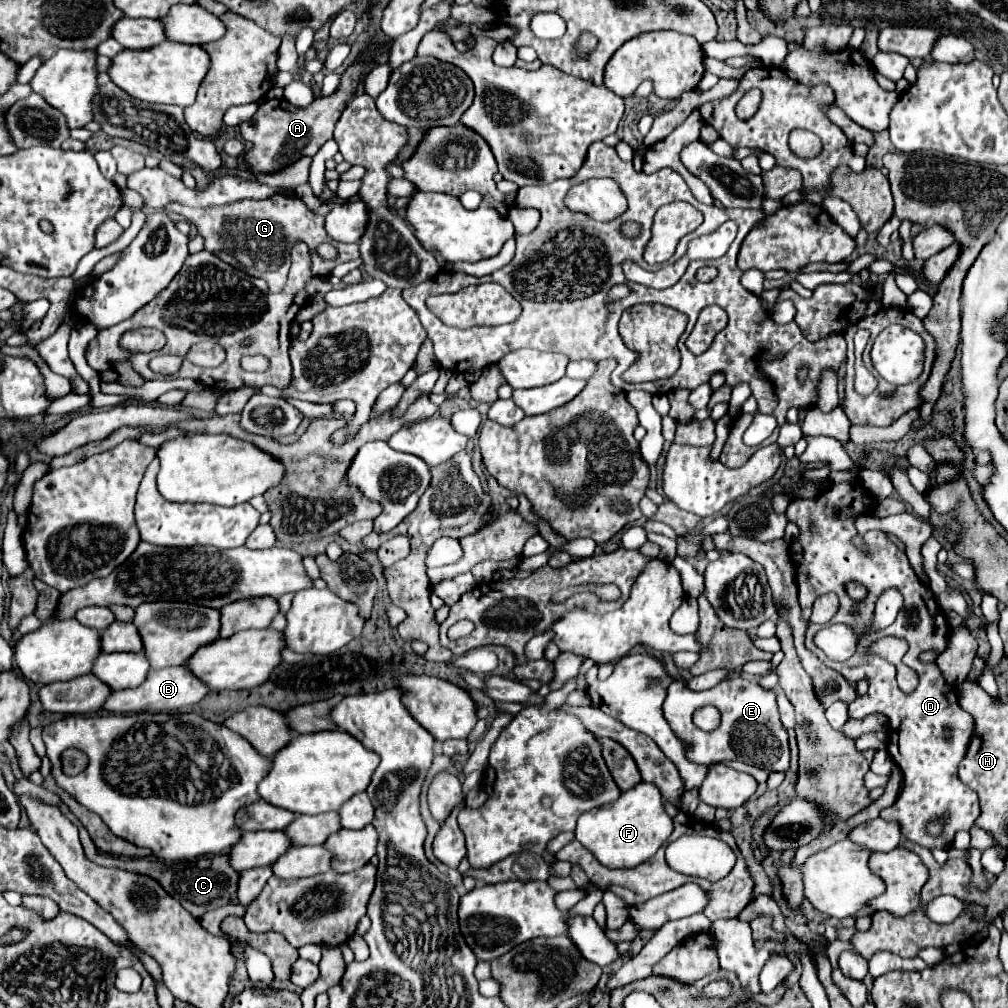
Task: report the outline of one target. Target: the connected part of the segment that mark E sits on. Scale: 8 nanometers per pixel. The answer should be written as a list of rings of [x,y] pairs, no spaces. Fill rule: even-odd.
[[[737,676],[731,680],[723,680],[715,688],[703,692],[691,692],[687,690],[685,682],[673,682],[667,688],[663,714],[675,736],[683,740],[687,760],[695,764],[711,766],[725,760],[741,760],[767,772],[787,772],[791,766],[789,736],[779,718],[777,692],[761,688],[755,680]],[[707,704],[713,704],[721,712],[721,726],[713,732],[699,730],[691,720],[693,710]]]

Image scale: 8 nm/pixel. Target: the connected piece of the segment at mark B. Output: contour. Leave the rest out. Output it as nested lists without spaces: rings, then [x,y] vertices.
[[[183,666],[175,668],[151,668],[147,674],[147,680],[131,690],[119,690],[111,692],[111,696],[105,700],[103,710],[115,712],[115,714],[135,714],[135,712],[177,712],[185,706],[197,704],[203,696],[207,696],[209,688],[195,680]]]

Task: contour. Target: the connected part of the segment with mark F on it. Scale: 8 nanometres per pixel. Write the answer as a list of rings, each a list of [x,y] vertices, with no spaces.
[[[639,782],[615,802],[583,812],[577,820],[575,838],[607,868],[635,868],[647,862],[667,842],[673,822],[663,810],[663,796],[651,782]]]

